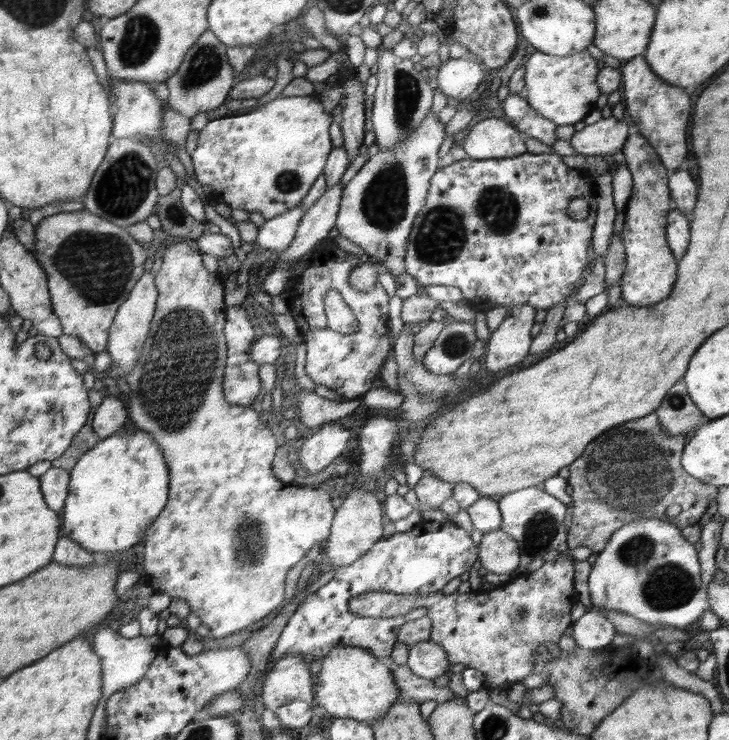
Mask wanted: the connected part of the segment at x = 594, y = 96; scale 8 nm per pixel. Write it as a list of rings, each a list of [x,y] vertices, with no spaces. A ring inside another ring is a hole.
[[[537,50],[525,63],[524,97],[544,118],[560,126],[575,125],[594,110],[594,104],[602,93],[596,86],[596,62],[587,50],[566,56],[556,56]]]

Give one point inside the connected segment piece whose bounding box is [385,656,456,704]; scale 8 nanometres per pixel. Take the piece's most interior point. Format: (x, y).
(420, 689)

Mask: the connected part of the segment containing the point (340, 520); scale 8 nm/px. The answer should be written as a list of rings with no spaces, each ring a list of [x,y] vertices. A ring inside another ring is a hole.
[[[349,488],[343,495],[342,505],[336,509],[331,534],[322,551],[334,568],[348,566],[374,548],[376,542],[382,538],[382,526],[382,504],[378,502],[376,494],[362,488]]]

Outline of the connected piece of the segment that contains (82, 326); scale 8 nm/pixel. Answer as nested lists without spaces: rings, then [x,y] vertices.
[[[85,209],[56,213],[44,218],[35,227],[34,240],[36,258],[49,275],[51,306],[63,325],[63,333],[77,336],[81,344],[86,344],[94,353],[104,352],[114,314],[118,313],[118,308],[130,296],[136,282],[139,282],[138,278],[142,277],[146,256],[149,254],[142,250],[142,245],[136,244],[137,241],[126,232],[126,228],[122,230],[115,223]]]

